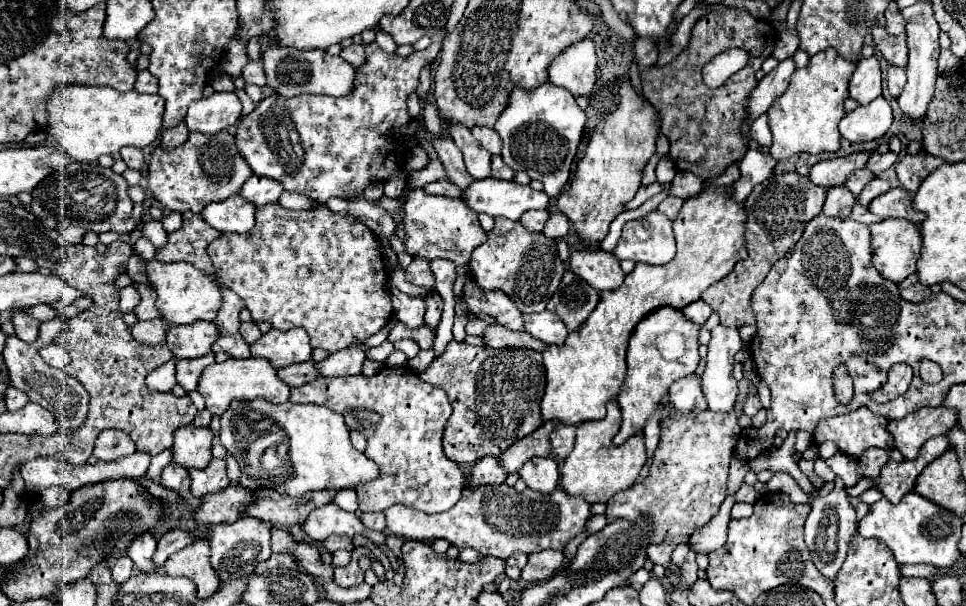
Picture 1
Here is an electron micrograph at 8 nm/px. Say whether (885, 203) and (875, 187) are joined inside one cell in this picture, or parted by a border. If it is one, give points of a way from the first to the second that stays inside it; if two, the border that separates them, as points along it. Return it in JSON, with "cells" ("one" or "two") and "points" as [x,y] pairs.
{"cells":"two","points":[[867,207],[874,198],[877,198],[880,194],[885,194],[891,188]]}

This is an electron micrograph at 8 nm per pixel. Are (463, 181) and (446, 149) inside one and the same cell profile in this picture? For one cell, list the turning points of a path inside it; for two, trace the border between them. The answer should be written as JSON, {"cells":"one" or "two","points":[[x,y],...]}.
{"cells":"one","points":[[450,166]]}

